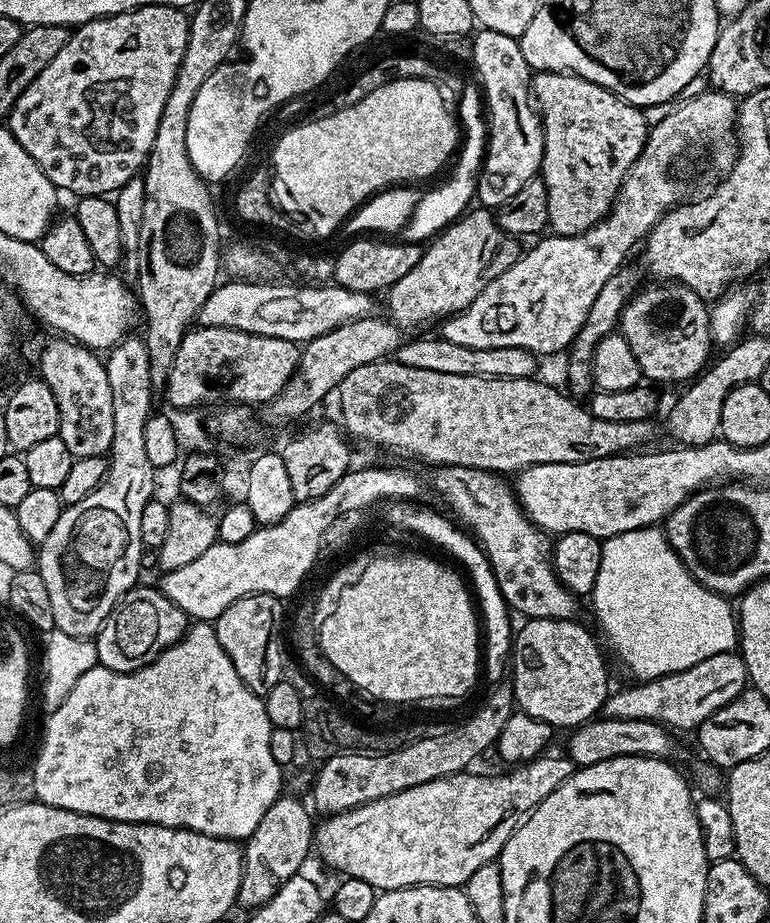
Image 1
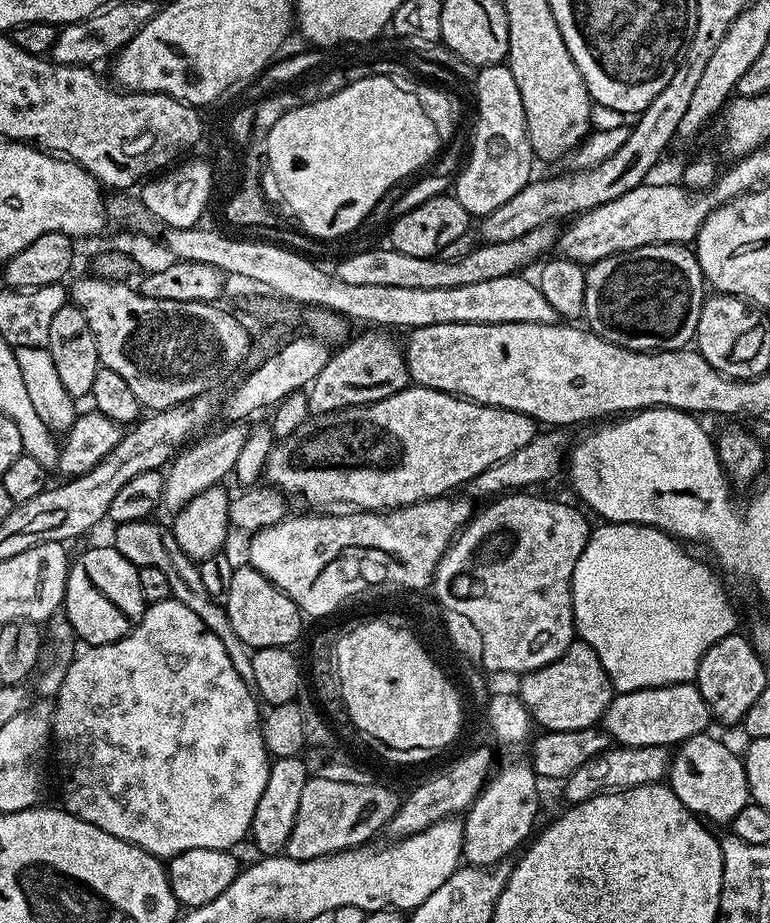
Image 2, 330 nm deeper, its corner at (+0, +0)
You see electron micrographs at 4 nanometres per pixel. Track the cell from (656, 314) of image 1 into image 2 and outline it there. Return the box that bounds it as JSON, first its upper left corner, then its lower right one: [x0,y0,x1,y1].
[583,244,706,352]

